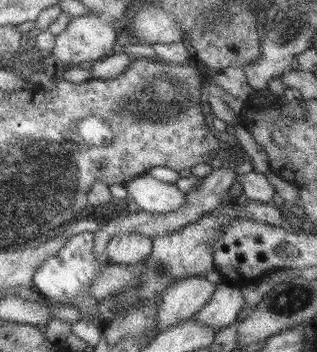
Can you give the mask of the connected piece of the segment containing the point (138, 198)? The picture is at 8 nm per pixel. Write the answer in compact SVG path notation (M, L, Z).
M147 173L135 176L123 185L139 211L156 216L174 212L178 208L186 208L185 194L178 190L174 183L168 184L156 180Z

